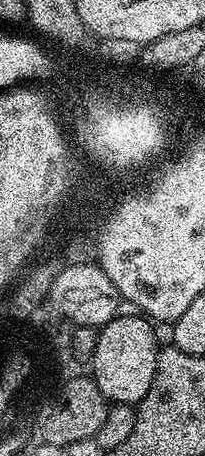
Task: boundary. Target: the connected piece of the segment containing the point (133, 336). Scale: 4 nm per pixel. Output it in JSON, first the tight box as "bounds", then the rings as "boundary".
{"bounds":[91,312,157,404],"boundary":[[[137,312],[118,313],[116,319],[100,327],[95,352],[91,359],[91,377],[103,396],[113,404],[136,404],[141,395],[151,388],[157,367],[157,334],[154,323]]]}

